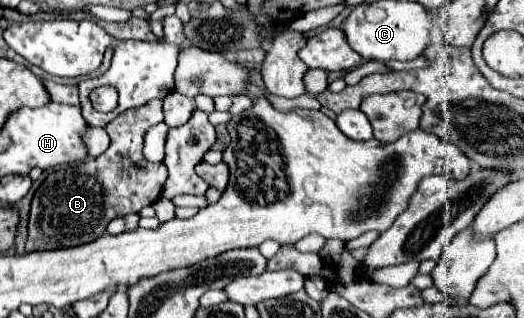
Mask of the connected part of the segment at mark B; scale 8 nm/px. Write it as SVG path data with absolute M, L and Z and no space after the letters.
M155 98L137 109L129 109L105 127L111 145L103 155L97 159L87 159L85 163L73 163L69 167L51 171L31 201L25 251L45 251L89 243L91 239L97 239L105 233L111 219L123 217L127 213L139 213L145 205L151 205L161 195L167 169L163 163L147 163L141 149L147 129L161 121L161 99Z

